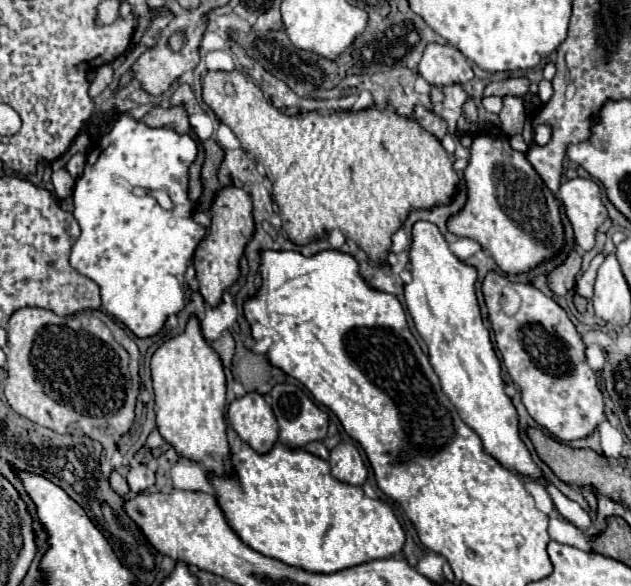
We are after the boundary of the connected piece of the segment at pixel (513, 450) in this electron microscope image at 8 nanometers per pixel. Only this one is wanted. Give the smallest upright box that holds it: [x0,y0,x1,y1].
[405,222,591,530]

